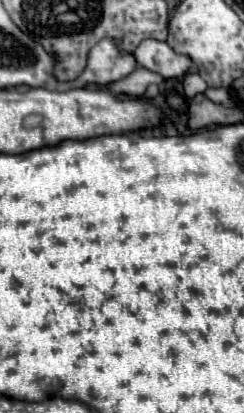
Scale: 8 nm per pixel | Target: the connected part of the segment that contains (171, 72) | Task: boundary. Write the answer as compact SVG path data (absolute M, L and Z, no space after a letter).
M156 39L142 41L138 45L138 49L134 51L134 59L136 59L138 67L154 71L154 73L162 75L164 79L182 77L190 67L188 57L174 53L170 49L170 45L166 45L164 41L156 41Z

